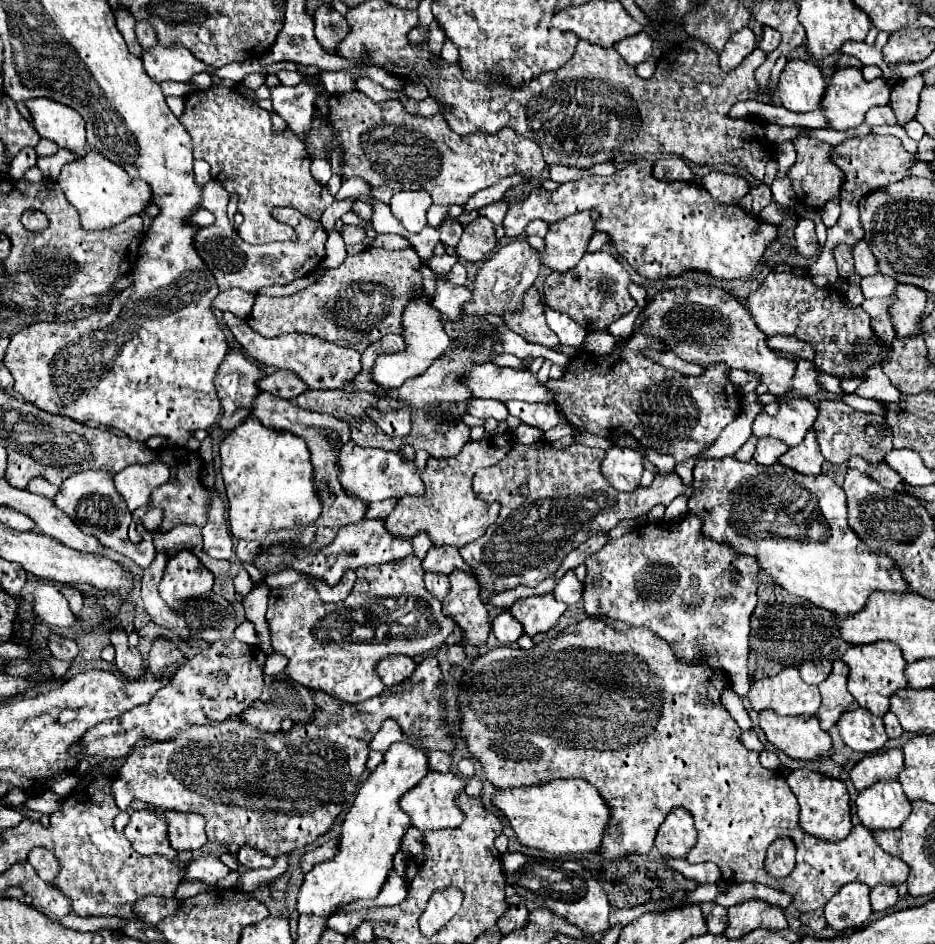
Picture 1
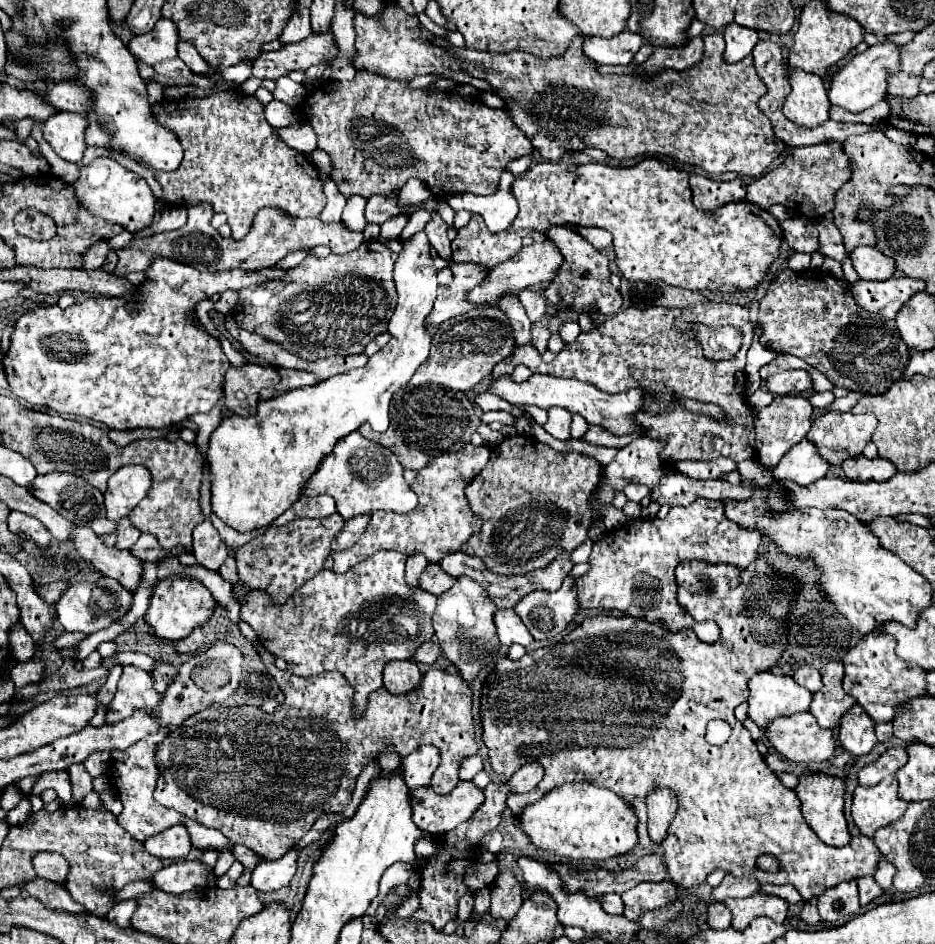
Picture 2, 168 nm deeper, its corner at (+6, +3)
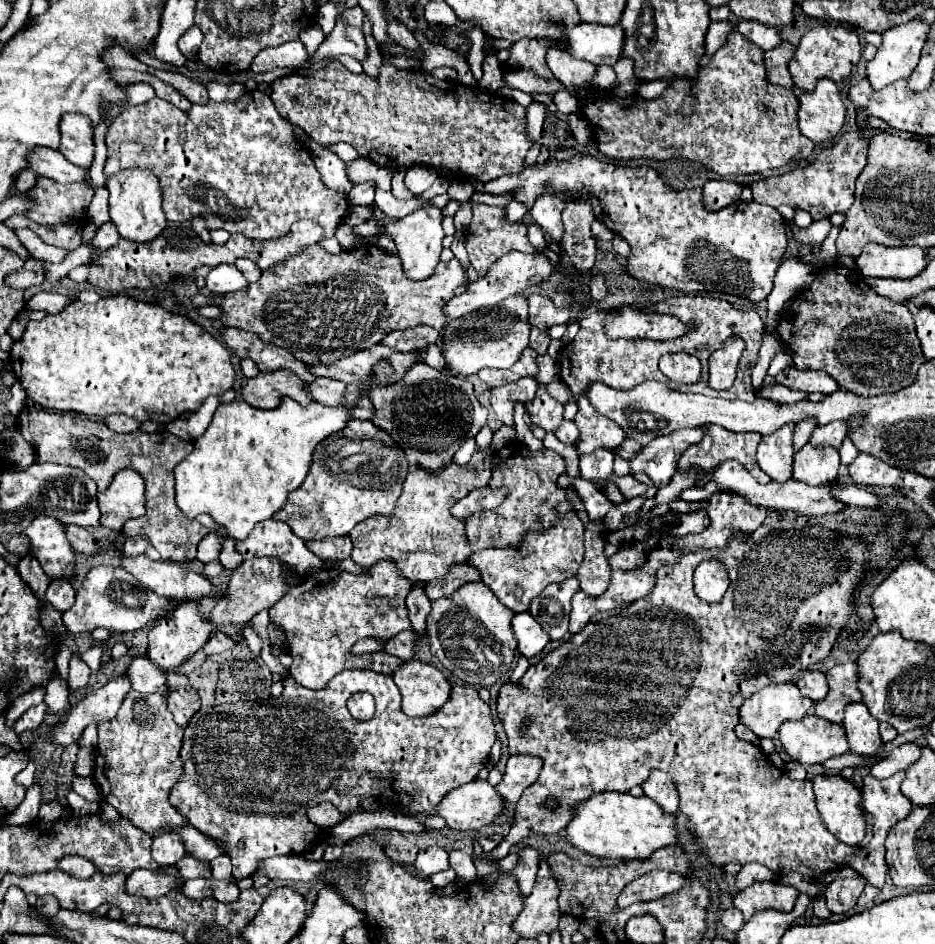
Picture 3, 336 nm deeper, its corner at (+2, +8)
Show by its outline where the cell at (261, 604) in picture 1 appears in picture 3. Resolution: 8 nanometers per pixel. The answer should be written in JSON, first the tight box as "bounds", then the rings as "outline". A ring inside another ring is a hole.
{"bounds":[221,540,243,572],"outline":[[[225,540],[225,544],[223,544],[223,550],[221,550],[221,564],[223,564],[223,568],[227,570],[227,572],[231,572],[231,570],[235,570],[241,562],[243,562],[243,558],[241,558],[241,554],[235,550],[235,540]]]}

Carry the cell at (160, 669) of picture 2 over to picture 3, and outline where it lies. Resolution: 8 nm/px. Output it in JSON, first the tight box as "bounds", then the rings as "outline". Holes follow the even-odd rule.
{"bounds":[167,674,199,728],"outline":[[[167,674],[167,686],[169,686],[169,710],[175,718],[175,722],[185,728],[189,724],[191,716],[199,710],[199,694],[189,686],[187,676],[183,674]]]}

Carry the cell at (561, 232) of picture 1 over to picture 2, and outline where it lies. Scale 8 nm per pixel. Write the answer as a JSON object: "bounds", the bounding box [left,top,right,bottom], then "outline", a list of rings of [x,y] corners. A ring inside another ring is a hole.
{"bounds":[469,237,563,303],"outline":[[[545,237],[545,241],[531,243],[529,247],[523,247],[517,255],[513,255],[509,261],[493,267],[491,273],[485,277],[485,281],[469,293],[469,301],[471,303],[495,303],[505,293],[519,293],[531,285],[549,283],[561,269],[561,263],[563,263],[561,251],[553,245],[553,241],[549,241],[549,237]]]}

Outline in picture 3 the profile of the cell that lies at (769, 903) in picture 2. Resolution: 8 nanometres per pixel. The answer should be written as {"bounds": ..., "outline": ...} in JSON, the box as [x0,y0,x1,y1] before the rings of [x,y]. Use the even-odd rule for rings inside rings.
{"bounds":[735,882,799,920],"outline":[[[755,882],[735,896],[735,908],[743,912],[745,920],[749,920],[757,910],[767,908],[791,912],[797,896],[799,890],[793,886],[785,886],[781,882]]]}

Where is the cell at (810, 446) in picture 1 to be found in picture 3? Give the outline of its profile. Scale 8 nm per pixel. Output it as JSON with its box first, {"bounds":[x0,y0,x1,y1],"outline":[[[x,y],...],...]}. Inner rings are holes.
{"bounds":[793,444,839,486],"outline":[[[805,444],[795,452],[793,478],[809,486],[825,484],[837,480],[839,474],[839,452],[831,446],[811,446]]]}

